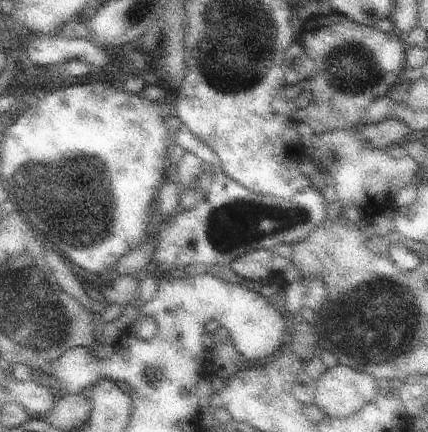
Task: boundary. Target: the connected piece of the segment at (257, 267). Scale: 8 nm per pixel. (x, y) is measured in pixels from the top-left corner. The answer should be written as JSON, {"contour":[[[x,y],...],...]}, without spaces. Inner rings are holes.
{"contour":[[[251,251],[237,257],[229,267],[249,281],[265,281],[273,275],[273,255],[271,251]]]}

